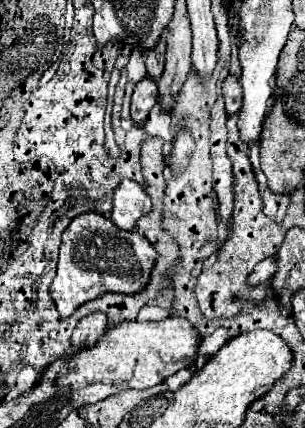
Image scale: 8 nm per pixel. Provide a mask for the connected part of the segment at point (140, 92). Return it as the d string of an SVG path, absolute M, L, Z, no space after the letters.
M145 77L143 81L139 81L131 95L131 119L143 123L149 111L153 109L153 105L157 103L157 97L159 97L157 83L153 83L153 79Z

